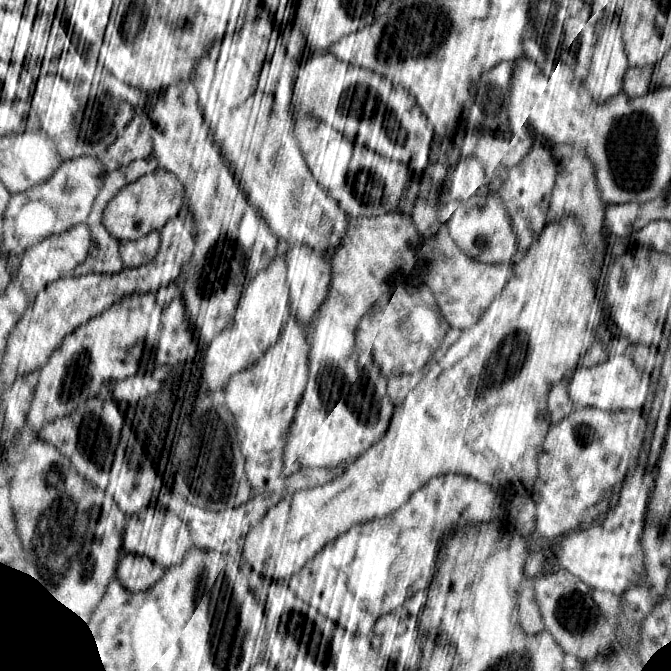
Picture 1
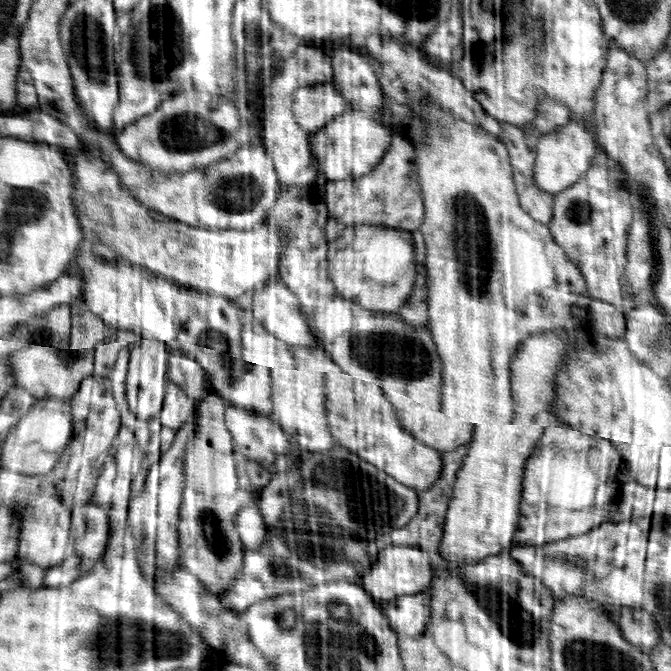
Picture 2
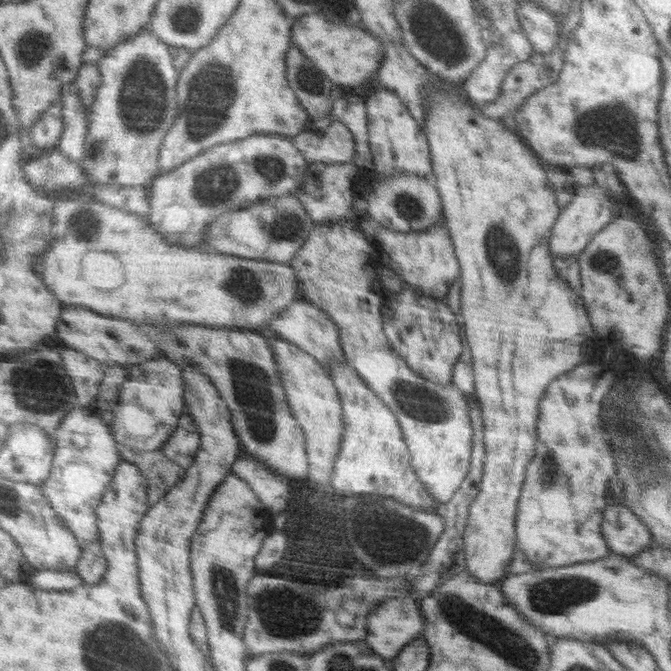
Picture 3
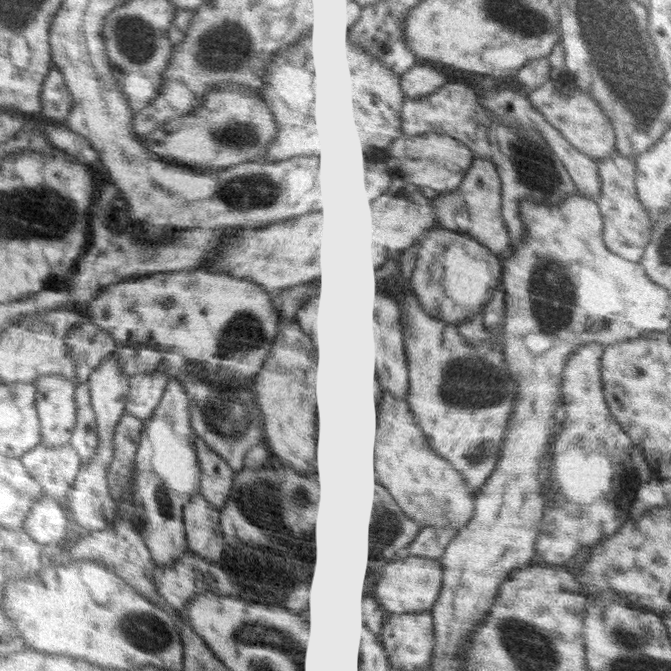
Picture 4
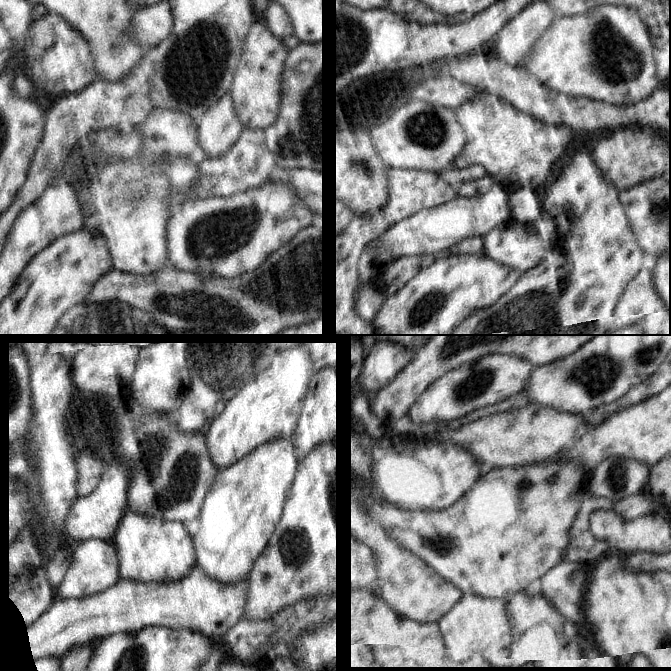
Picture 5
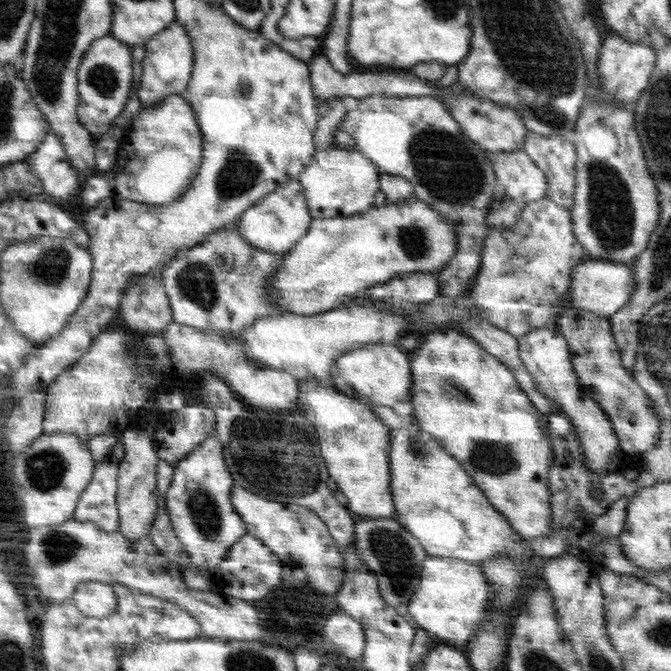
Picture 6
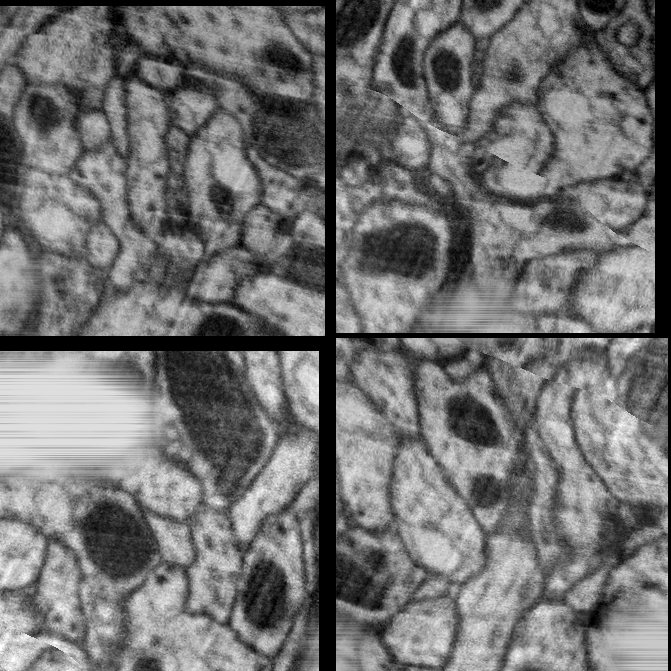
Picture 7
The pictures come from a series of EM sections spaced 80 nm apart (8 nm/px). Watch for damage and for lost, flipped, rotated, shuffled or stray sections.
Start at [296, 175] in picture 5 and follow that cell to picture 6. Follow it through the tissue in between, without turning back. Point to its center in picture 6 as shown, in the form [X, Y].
[625, 69]

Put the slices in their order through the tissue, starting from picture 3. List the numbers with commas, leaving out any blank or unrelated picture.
3, 1, 2, 4, 7, 5, 6

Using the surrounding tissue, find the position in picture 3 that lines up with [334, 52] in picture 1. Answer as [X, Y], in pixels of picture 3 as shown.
[164, 165]

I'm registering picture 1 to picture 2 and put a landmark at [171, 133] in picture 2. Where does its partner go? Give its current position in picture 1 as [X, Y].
[362, 95]

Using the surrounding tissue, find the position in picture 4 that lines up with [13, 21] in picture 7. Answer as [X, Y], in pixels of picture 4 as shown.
[0, 316]

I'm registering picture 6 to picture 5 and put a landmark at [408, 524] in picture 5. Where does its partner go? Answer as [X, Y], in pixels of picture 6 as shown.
[204, 198]

